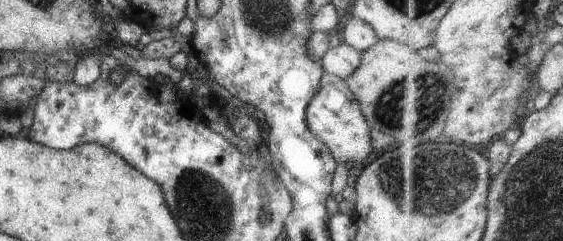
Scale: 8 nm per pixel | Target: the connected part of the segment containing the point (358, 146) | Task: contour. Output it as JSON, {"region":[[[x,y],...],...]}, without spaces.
{"region":[[[323,71],[319,88],[306,106],[305,120],[313,136],[330,150],[336,164],[351,162],[353,166],[360,166],[375,154],[369,139],[370,126],[361,112],[357,99],[347,88],[345,81],[338,76]]]}

